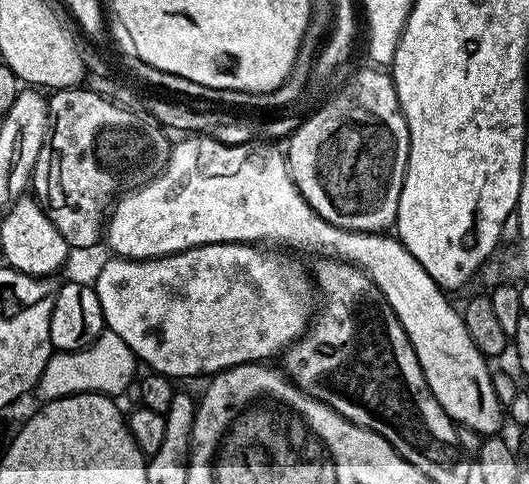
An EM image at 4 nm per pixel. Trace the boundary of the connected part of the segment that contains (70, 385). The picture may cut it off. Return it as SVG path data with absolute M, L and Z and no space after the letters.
M109 330L103 331L96 343L80 351L55 351L46 364L36 387L39 401L49 402L76 393L94 392L111 398L126 391L133 385L138 367L138 359L127 343L119 335Z

